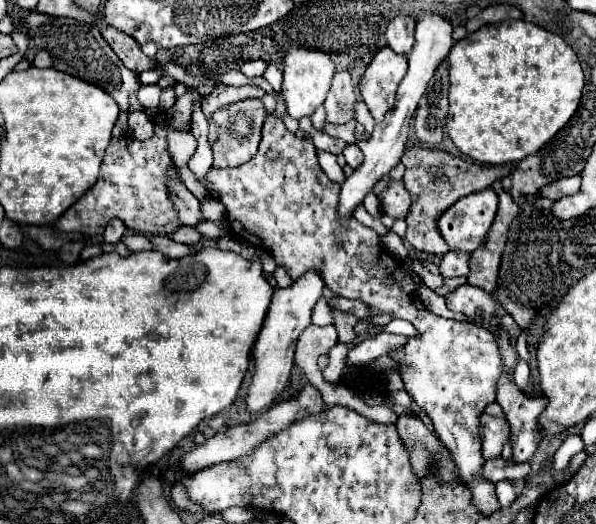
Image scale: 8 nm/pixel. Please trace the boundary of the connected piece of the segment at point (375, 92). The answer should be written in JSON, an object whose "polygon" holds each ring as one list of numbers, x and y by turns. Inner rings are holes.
{"polygon":[[389,46,381,48,361,78,361,96,375,118,383,122,385,114,395,106,395,92,407,72,407,56,395,54]]}

